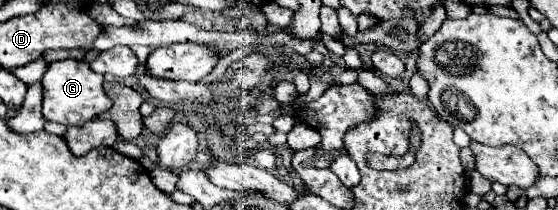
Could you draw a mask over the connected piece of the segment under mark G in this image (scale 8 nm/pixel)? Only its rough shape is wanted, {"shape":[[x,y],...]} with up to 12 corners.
{"shape":[[81,60],[51,62],[43,116],[81,126],[113,102]]}

